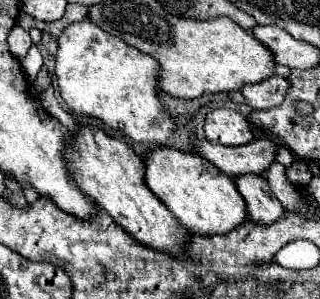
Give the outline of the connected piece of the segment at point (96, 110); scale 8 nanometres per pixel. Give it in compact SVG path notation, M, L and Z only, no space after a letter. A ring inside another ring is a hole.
M90 20L70 24L58 38L56 76L60 94L72 112L100 118L104 124L120 130L132 142L152 142L158 146L166 146L168 138L176 132L176 120L158 98L158 62L154 62L150 54L142 54L138 48L122 42L122 38L106 34L98 24Z

